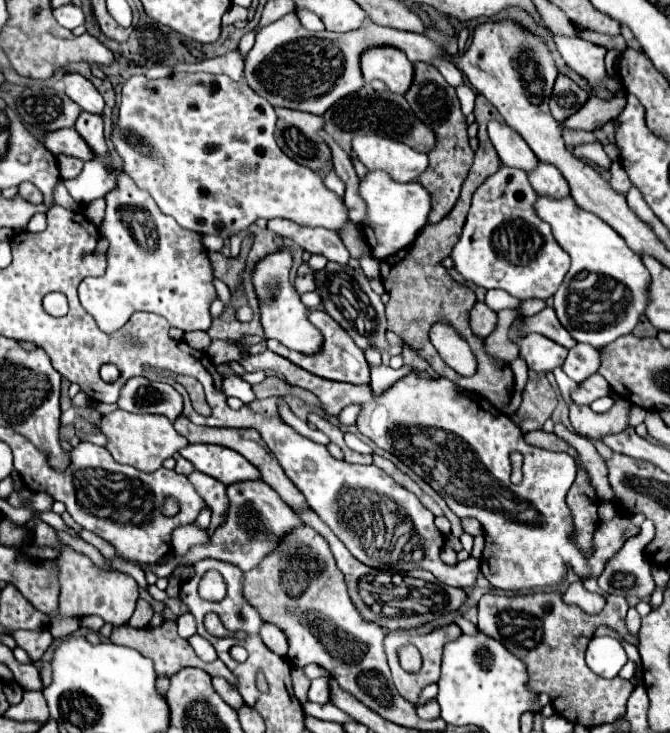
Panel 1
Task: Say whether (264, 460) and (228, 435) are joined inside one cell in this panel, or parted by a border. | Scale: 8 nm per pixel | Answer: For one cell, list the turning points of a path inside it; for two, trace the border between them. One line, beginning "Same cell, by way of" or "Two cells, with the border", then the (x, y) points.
Same cell, by way of (247, 446)

